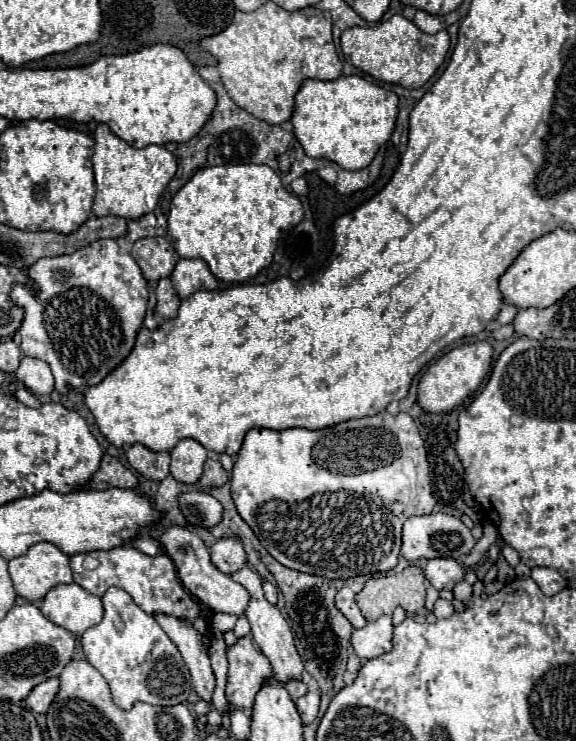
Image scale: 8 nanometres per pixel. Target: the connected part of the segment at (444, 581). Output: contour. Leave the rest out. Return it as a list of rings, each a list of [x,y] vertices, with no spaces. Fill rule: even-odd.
[[[428,559],[424,575],[438,591],[452,589],[458,581],[464,579],[464,567],[454,559]]]

